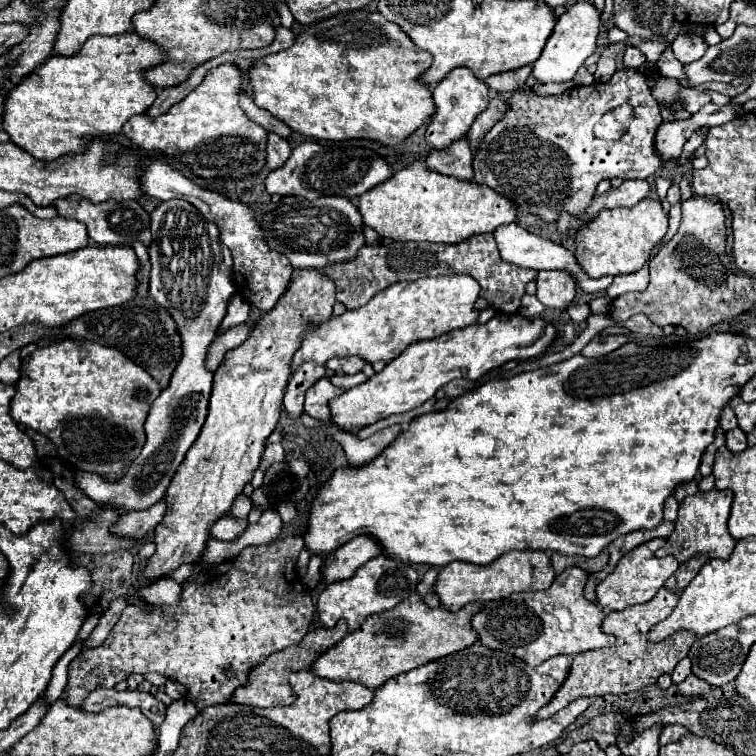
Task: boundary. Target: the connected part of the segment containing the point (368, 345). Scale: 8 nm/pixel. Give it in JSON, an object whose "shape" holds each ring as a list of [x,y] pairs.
{"shape":[[[467,274],[397,282],[395,286],[375,294],[367,306],[361,306],[359,310],[347,310],[339,318],[331,318],[319,326],[319,330],[311,330],[303,340],[301,350],[295,352],[293,370],[297,370],[307,360],[325,364],[335,356],[359,356],[369,364],[377,360],[391,362],[401,354],[401,350],[405,350],[405,346],[413,342],[431,340],[451,330],[475,324],[481,314],[475,308],[477,298],[479,284]]]}

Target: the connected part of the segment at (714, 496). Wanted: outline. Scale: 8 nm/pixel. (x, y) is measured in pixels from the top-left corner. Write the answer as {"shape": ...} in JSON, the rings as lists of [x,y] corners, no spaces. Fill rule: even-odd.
{"shape":[[[709,490],[709,492],[697,492],[693,496],[687,496],[679,504],[675,530],[669,534],[665,546],[655,552],[655,556],[661,558],[673,554],[679,562],[685,562],[697,554],[707,554],[709,558],[727,558],[735,546],[735,538],[731,538],[727,530],[731,502],[733,502],[731,490]]]}

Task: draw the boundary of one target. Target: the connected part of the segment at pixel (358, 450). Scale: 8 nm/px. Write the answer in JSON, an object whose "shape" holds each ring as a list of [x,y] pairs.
{"shape":[[[395,424],[395,426],[389,426],[389,428],[383,428],[381,432],[375,432],[373,436],[369,436],[365,440],[357,438],[355,434],[337,432],[335,428],[329,430],[329,436],[335,438],[343,446],[351,466],[361,466],[367,460],[373,460],[383,448],[387,448],[397,438],[399,432],[401,432],[401,426]]]}

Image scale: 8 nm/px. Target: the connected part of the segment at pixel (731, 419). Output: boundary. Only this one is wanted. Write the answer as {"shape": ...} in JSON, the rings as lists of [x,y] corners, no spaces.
{"shape":[[[725,406],[725,408],[721,410],[721,414],[719,414],[719,426],[721,426],[725,432],[727,432],[729,428],[735,428],[735,426],[737,426],[737,418],[735,418],[731,406]]]}

